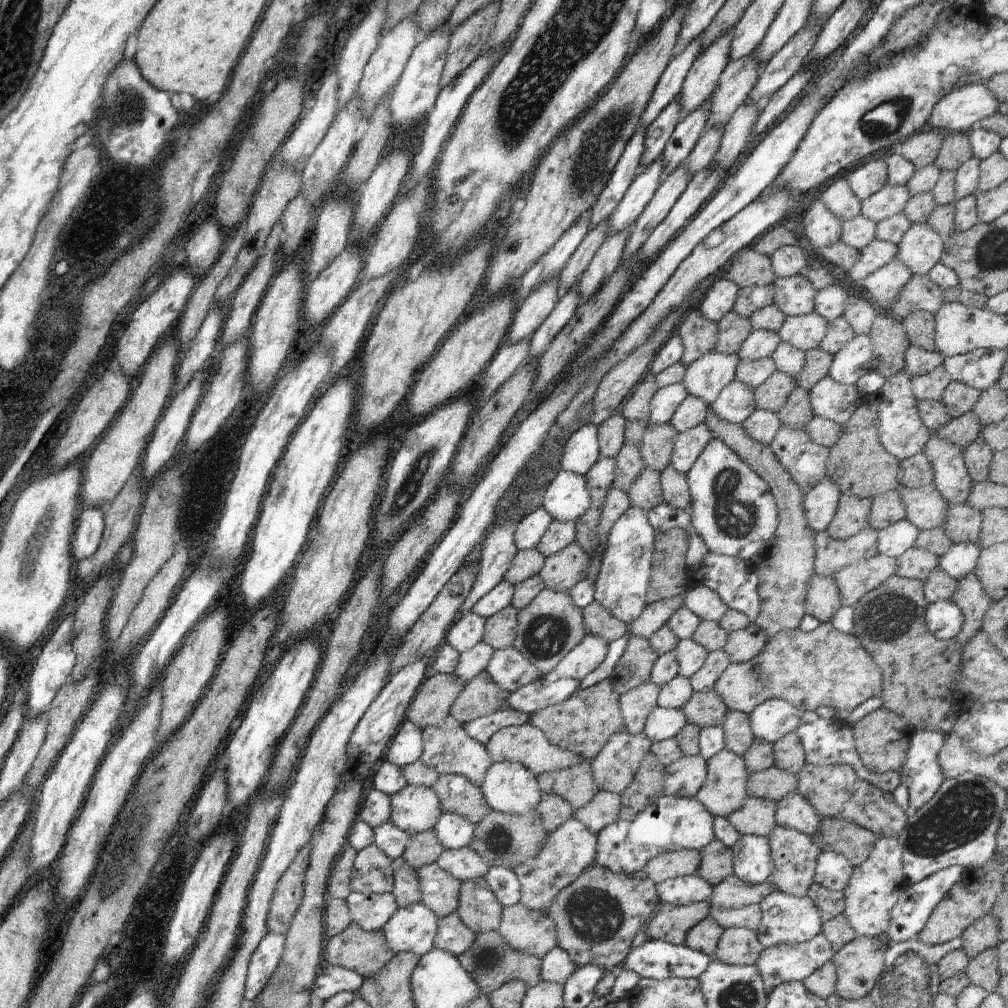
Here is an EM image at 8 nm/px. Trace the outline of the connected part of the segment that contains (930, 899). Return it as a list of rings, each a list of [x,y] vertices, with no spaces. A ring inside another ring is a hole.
[[[952,865],[935,872],[933,875],[928,876],[928,878],[925,878],[920,882],[908,885],[900,895],[900,898],[898,898],[898,904],[892,909],[890,928],[886,934],[889,937],[889,940],[892,943],[896,943],[916,938],[919,932],[926,926],[928,918],[930,918],[930,915],[934,908],[936,908],[938,902],[942,900],[942,896],[944,896],[954,884],[960,882],[964,870],[964,867]]]

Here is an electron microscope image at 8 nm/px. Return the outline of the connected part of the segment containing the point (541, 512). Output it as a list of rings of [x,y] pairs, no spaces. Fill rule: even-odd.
[[[543,507],[536,508],[518,522],[514,530],[514,544],[518,550],[537,548],[538,542],[553,521],[550,513]]]

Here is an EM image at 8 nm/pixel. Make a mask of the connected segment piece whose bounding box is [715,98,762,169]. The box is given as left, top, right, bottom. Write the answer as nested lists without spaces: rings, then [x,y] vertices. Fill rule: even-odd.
[[[747,98],[730,116],[715,156],[720,168],[729,169],[736,158],[742,154],[752,137],[752,129],[760,116],[761,109],[761,105],[754,104],[754,100]]]

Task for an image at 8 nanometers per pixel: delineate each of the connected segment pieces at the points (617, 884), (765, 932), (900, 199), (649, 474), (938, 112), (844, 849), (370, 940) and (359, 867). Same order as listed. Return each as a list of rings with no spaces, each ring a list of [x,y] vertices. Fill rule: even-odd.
[[[590,865],[572,884],[562,888],[548,910],[556,925],[557,946],[567,952],[577,966],[596,964],[598,968],[604,970],[604,975],[617,973],[631,951],[630,946],[634,937],[644,923],[654,915],[659,901],[655,882],[646,876],[643,870],[626,874],[612,872],[600,865]]]
[[[776,891],[766,896],[759,905],[761,919],[756,933],[763,948],[770,948],[776,944],[802,943],[822,933],[820,910],[808,896],[794,896]]]
[[[886,183],[878,192],[861,200],[861,214],[875,223],[903,212],[911,197],[907,185],[894,186]]]
[[[645,467],[640,476],[630,484],[630,490],[627,492],[631,506],[647,512],[650,508],[662,504],[663,492],[660,482],[661,472]]]
[[[982,83],[970,84],[944,95],[932,109],[929,123],[934,128],[965,133],[998,110],[998,98]]]
[[[821,818],[820,828],[811,839],[821,852],[841,854],[856,867],[868,858],[877,836],[851,822],[838,818]]]
[[[354,922],[344,932],[338,933],[338,936],[329,937],[326,940],[324,953],[325,959],[331,965],[344,966],[364,978],[374,976],[394,958],[394,952],[388,948],[382,930],[366,931]]]
[[[375,844],[357,851],[350,876],[351,892],[373,895],[393,891],[392,859]]]

